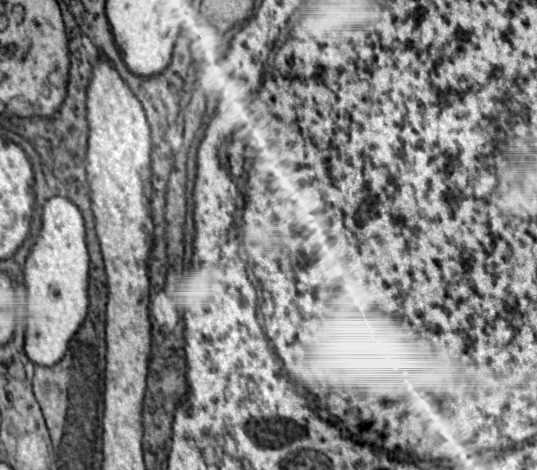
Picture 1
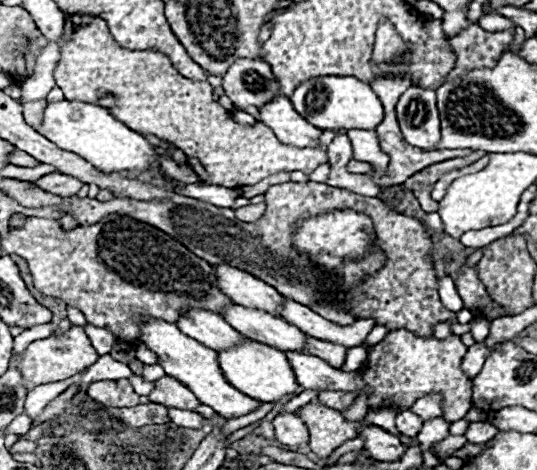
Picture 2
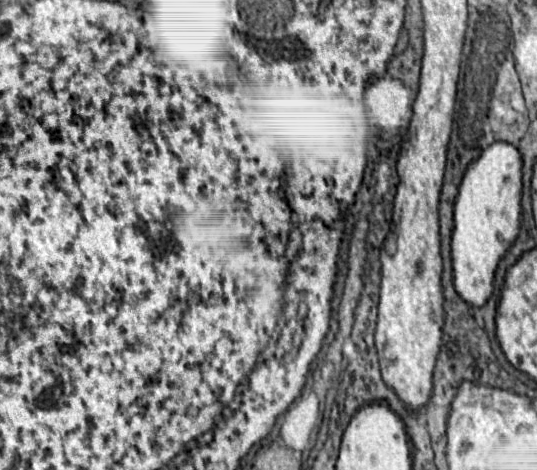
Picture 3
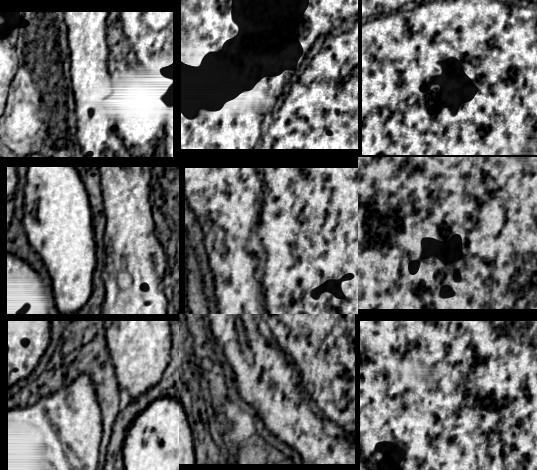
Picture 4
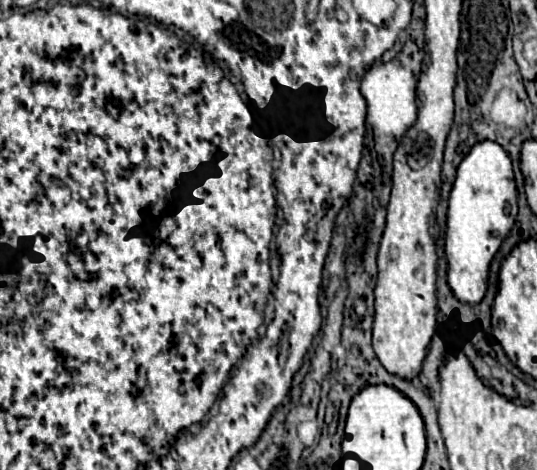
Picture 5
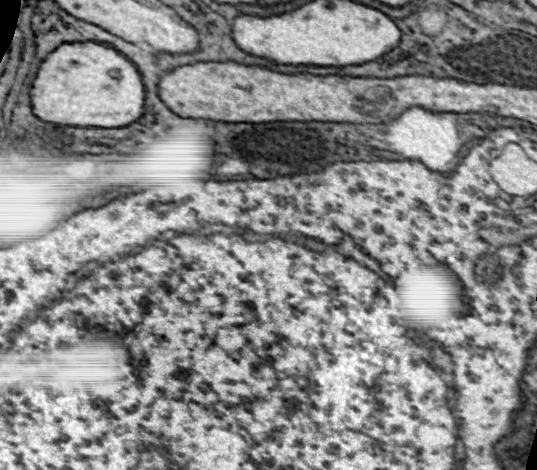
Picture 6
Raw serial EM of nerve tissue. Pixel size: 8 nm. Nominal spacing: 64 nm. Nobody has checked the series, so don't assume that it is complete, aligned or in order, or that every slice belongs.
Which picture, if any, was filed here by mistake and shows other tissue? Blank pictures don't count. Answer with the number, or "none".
2

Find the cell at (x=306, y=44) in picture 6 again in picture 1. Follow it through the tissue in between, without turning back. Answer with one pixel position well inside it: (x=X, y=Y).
(x=55, y=270)

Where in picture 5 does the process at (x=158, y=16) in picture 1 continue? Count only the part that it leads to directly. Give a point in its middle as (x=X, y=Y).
(x=383, y=444)

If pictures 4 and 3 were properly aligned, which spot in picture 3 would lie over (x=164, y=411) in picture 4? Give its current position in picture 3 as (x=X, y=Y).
(x=379, y=404)

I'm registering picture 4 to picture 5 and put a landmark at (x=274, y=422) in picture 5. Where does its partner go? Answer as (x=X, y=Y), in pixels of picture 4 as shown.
(x=258, y=416)

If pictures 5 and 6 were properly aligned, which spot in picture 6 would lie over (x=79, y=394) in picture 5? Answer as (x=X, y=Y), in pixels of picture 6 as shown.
(x=79, y=395)

